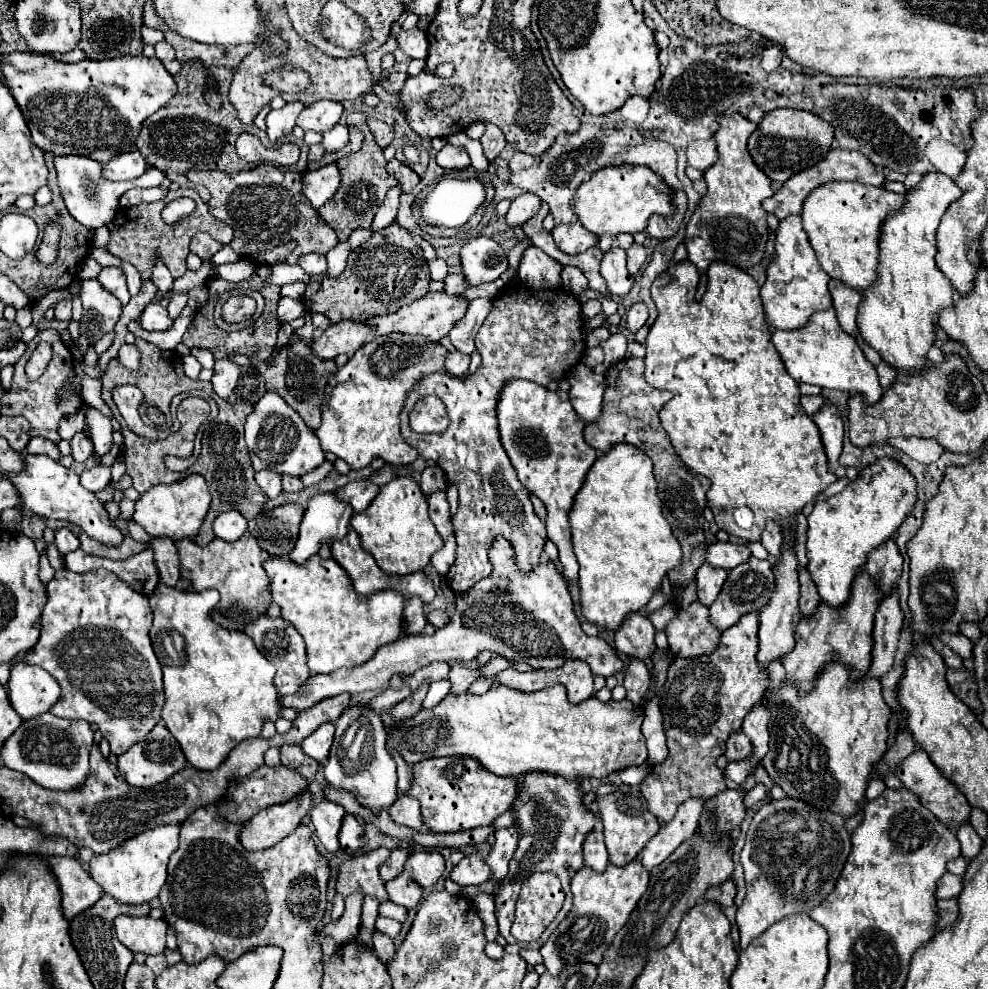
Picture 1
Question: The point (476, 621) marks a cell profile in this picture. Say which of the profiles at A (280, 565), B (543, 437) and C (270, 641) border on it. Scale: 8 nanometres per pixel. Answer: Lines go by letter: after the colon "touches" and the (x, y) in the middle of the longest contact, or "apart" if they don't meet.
A: touches (359, 663)
B: touches (564, 578)
C: touches (297, 689)

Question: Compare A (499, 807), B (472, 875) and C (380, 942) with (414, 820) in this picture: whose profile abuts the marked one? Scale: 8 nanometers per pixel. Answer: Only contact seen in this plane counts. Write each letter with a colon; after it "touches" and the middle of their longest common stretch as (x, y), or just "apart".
A: touches (419, 807)
B: apart
C: apart

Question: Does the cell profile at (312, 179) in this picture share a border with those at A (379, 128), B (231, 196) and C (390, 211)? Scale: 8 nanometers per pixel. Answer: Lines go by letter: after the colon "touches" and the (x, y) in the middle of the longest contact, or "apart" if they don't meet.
A: apart
B: touches (304, 196)
C: apart

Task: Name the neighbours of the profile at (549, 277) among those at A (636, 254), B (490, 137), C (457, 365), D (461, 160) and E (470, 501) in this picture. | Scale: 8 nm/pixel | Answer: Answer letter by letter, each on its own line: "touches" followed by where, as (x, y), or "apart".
A: apart
B: apart
C: apart
D: apart
E: touches (537, 289)

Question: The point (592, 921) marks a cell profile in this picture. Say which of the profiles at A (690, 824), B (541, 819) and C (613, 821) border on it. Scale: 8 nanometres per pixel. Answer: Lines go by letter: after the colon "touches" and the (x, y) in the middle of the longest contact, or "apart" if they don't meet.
A: touches (643, 865)
B: touches (567, 913)
C: touches (624, 864)

